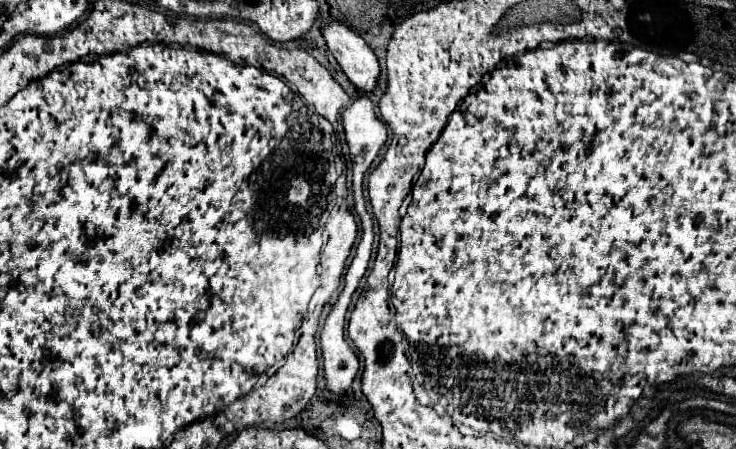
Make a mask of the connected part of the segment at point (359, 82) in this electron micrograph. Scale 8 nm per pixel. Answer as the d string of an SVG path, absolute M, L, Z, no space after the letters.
M340 21L324 27L324 39L350 83L364 93L372 93L378 87L380 65L366 41Z

